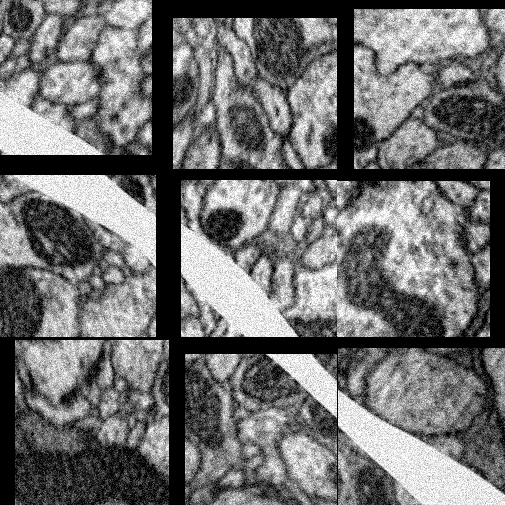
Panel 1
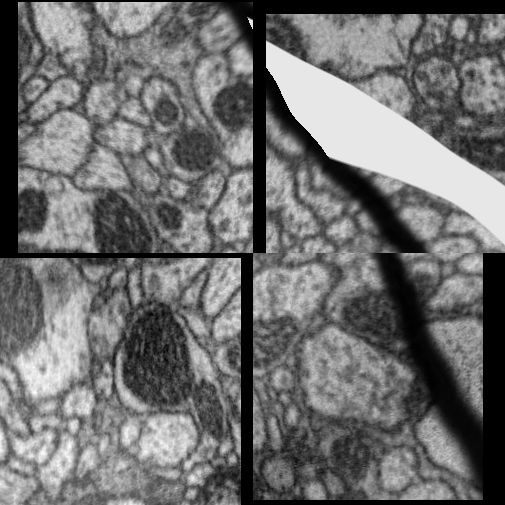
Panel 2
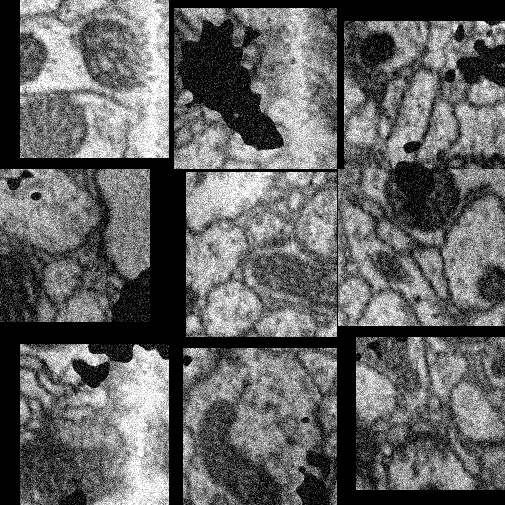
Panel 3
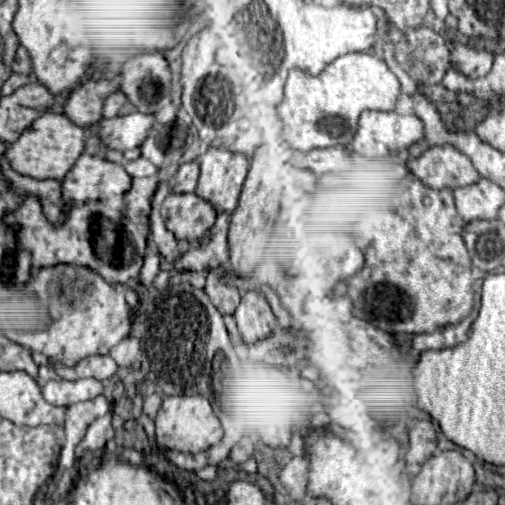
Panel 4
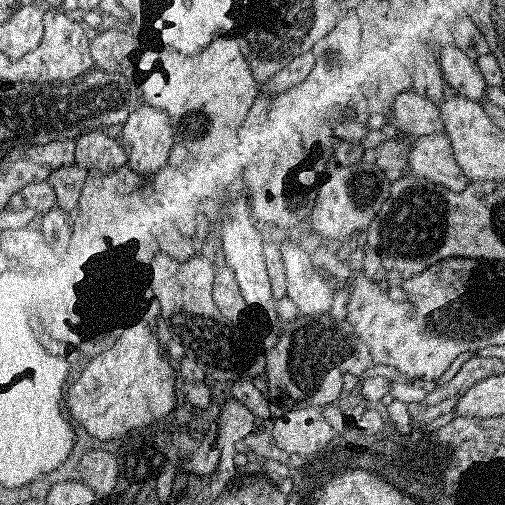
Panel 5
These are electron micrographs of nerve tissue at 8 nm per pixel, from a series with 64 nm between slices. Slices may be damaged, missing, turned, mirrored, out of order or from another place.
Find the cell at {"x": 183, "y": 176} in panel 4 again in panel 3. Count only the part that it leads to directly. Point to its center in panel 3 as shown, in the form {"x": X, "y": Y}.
{"x": 355, "y": 294}

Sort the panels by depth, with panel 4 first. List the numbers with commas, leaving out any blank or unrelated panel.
4, 2, 5, 3, 1

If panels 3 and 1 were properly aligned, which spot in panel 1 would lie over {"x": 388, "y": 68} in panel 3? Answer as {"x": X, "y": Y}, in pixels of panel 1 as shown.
{"x": 235, "y": 241}

